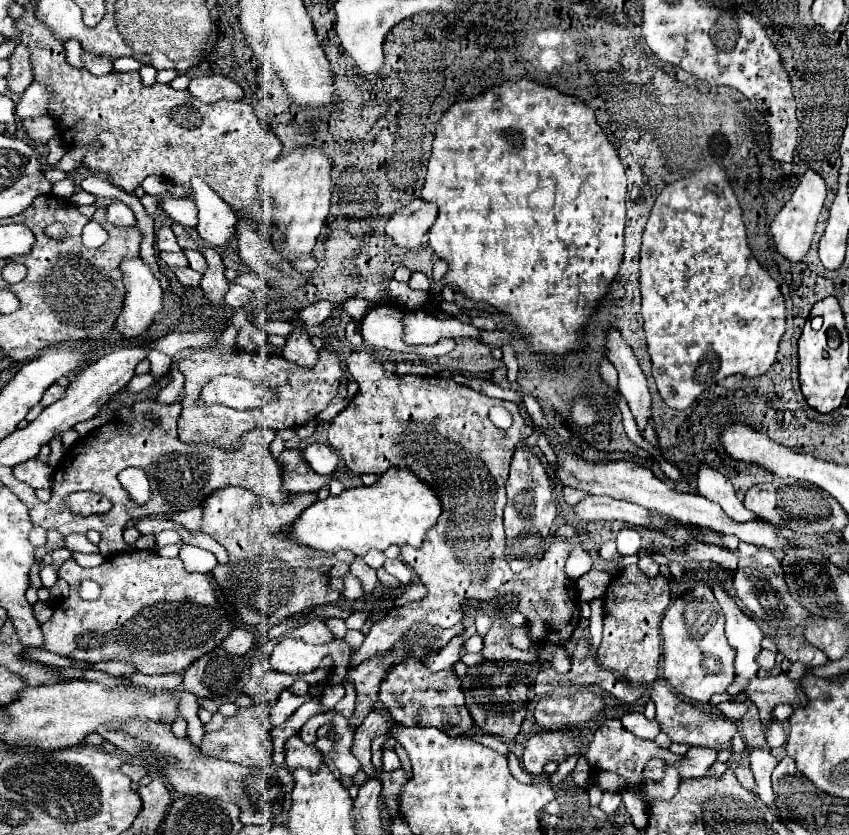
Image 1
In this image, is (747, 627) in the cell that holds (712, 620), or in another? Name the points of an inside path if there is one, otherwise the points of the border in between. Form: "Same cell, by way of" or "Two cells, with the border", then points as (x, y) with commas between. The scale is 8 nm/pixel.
Two cells, with the border (712, 588), (715, 598), (718, 600), (719, 606), (725, 615), (724, 629), (728, 643), (736, 650), (734, 661), (735, 681), (727, 688), (726, 693)

